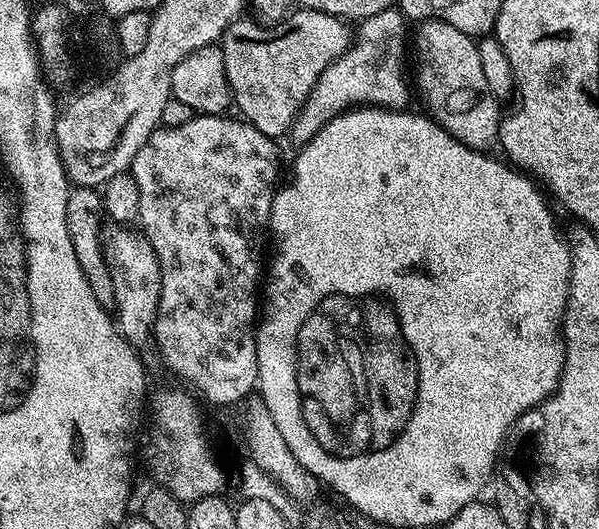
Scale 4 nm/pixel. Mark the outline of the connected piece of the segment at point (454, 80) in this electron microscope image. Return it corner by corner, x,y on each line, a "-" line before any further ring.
440,19
424,20
413,34
413,50
417,52
415,92
423,102
426,115
463,145
486,151
498,141
503,112
500,101
489,90
477,53
474,37

